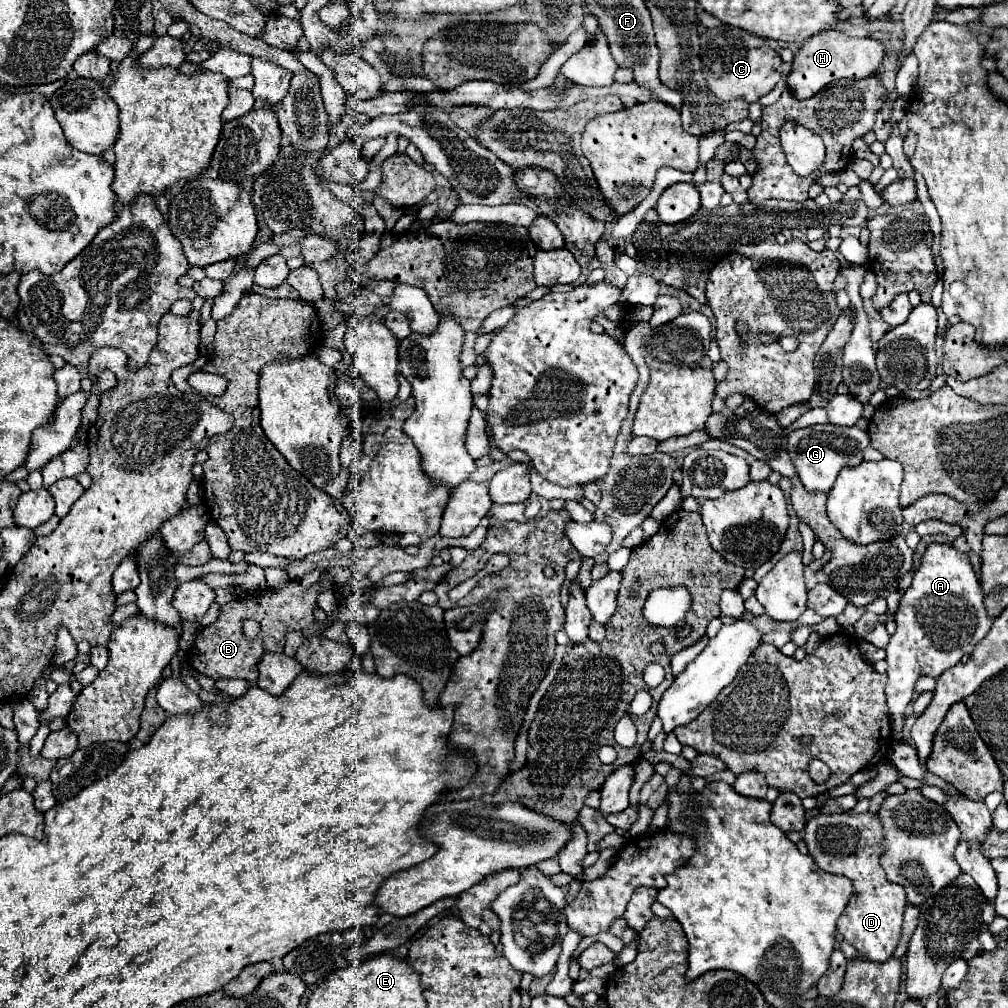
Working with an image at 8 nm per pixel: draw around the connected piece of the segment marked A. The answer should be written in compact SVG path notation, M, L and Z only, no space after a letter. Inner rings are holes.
M942 543L928 545L910 589L900 599L894 615L898 629L886 647L886 699L892 715L892 737L896 741L902 735L904 713L912 701L916 681L922 675L940 677L946 669L960 663L964 653L970 655L990 631L994 619L988 615L982 599L980 583L966 553Z

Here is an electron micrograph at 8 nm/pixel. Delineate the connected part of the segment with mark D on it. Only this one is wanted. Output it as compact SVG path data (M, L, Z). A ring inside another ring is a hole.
M816 813L804 829L804 843L814 857L816 865L826 873L844 875L852 881L854 893L836 921L838 933L856 947L856 951L870 961L886 961L892 957L898 941L906 895L900 885L886 879L880 867L880 851L884 851L884 833L878 815L872 813Z

